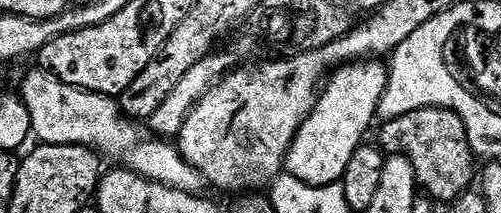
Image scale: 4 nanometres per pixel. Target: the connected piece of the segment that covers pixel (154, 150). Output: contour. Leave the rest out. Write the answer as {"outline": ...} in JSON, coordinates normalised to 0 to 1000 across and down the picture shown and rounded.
{"outline":[[[68,324],[46,371],[46,427],[42,460],[46,488],[58,512],[62,554],[62,610],[68,648],[80,676],[104,671],[106,681],[162,681],[180,690],[198,714],[200,732],[216,751],[240,746],[240,770],[251,775],[273,822],[285,822],[301,840],[307,859],[319,859],[345,887],[379,897],[383,906],[403,901],[409,878],[405,817],[385,775],[377,775],[365,751],[365,728],[357,714],[355,685],[331,648],[295,643],[285,653],[285,634],[275,615],[271,582],[255,559],[238,512],[236,479],[220,446],[188,446],[182,427],[166,427],[160,408],[130,399],[110,352],[100,352],[84,324]]]}

